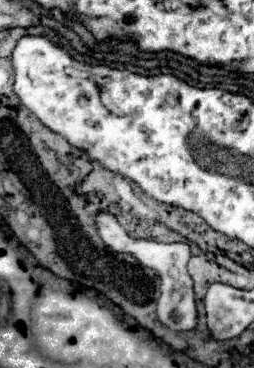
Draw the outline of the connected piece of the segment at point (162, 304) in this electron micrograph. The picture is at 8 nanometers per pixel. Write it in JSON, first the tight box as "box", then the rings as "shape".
{"box":[97,212,197,332],"shape":[[[101,212],[97,216],[97,228],[103,238],[103,242],[113,250],[113,252],[125,252],[131,254],[139,264],[153,268],[159,278],[163,280],[163,290],[161,298],[157,302],[157,318],[161,320],[163,326],[181,332],[181,330],[193,330],[197,326],[197,306],[195,306],[195,292],[193,292],[193,280],[187,274],[187,260],[191,256],[191,250],[187,244],[177,242],[177,244],[161,244],[155,240],[143,240],[143,238],[131,238],[125,228],[115,220],[115,216]]]}

